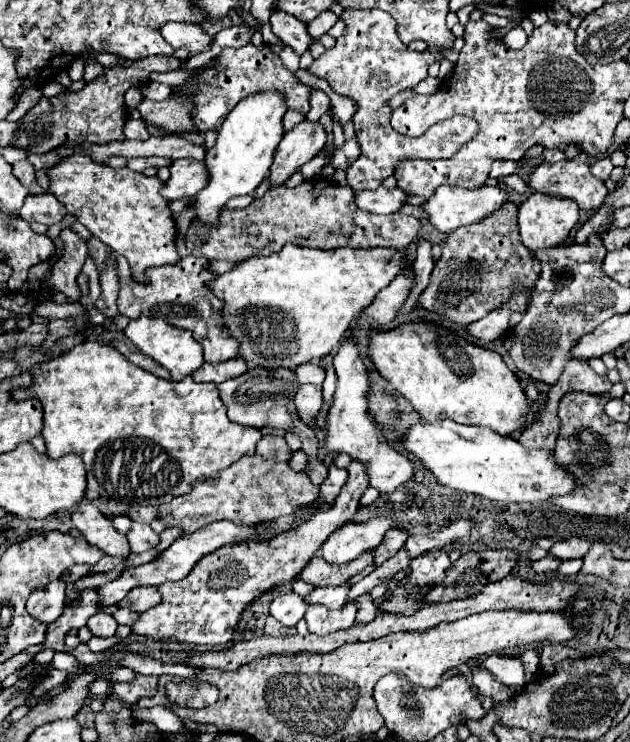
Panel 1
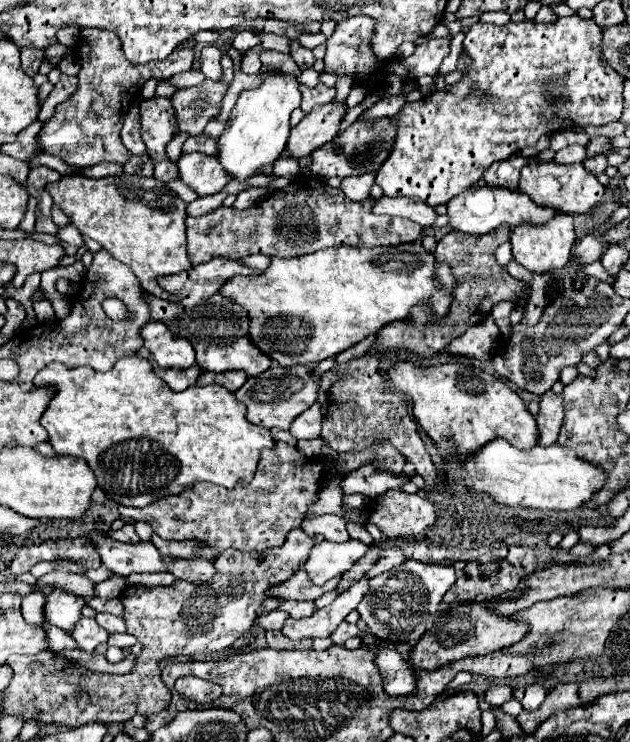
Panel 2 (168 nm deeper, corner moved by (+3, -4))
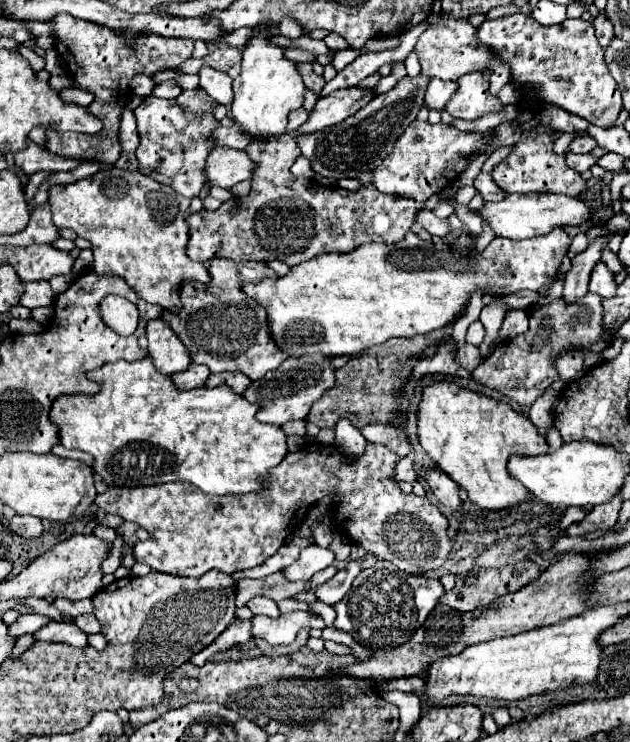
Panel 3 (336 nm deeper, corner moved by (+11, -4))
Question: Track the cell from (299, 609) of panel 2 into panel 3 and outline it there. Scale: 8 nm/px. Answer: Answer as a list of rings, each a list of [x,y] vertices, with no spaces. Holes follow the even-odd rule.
[[[253,597],[247,601],[247,607],[251,609],[253,615],[267,615],[267,617],[277,617],[279,609],[277,603],[267,599],[267,597]]]

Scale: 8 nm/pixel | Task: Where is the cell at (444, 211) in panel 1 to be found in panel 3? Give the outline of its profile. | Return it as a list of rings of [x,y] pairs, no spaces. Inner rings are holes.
[[[529,193],[529,195],[507,195],[503,201],[493,205],[483,205],[479,211],[481,219],[487,221],[497,237],[509,239],[531,239],[537,235],[545,235],[555,227],[575,227],[583,225],[591,217],[589,205],[579,197],[569,195],[549,195],[549,193]]]

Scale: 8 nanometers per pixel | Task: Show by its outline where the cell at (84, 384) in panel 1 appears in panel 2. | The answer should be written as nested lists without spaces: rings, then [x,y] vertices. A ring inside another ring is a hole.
[[[137,355],[121,357],[113,369],[105,373],[91,367],[69,369],[63,363],[51,363],[37,373],[35,385],[55,389],[49,407],[41,417],[41,425],[47,429],[55,453],[85,459],[95,473],[97,485],[119,505],[147,507],[161,497],[181,495],[185,487],[199,481],[215,485],[235,485],[239,479],[251,481],[261,449],[275,445],[269,429],[249,423],[245,419],[245,405],[241,405],[225,387],[215,383],[205,387],[193,385],[175,393],[153,373],[153,369],[149,369],[149,361]]]

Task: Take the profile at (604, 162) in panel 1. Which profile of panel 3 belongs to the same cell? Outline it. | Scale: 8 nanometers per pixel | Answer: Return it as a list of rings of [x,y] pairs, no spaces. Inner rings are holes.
[[[565,151],[565,161],[567,161],[567,165],[569,165],[571,169],[575,169],[577,173],[587,171],[591,165],[597,163],[597,159],[599,159],[599,157],[593,157],[593,155],[575,155],[575,153],[571,153],[571,151]]]

